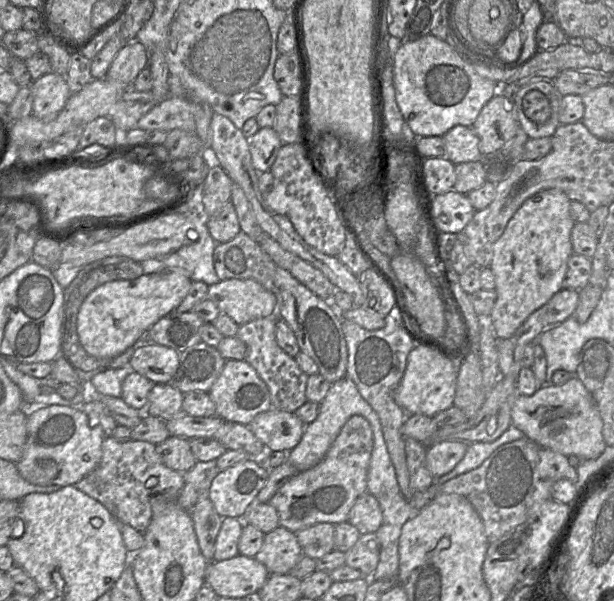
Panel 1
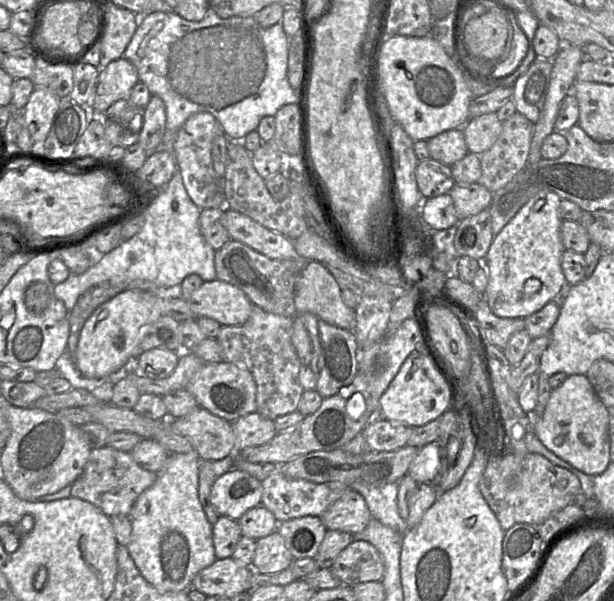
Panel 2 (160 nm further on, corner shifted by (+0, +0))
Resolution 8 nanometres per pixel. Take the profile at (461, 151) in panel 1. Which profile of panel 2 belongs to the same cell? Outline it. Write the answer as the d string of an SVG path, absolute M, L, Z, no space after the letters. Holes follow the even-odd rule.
M454 128L427 141L430 158L451 166L469 153L462 128Z

